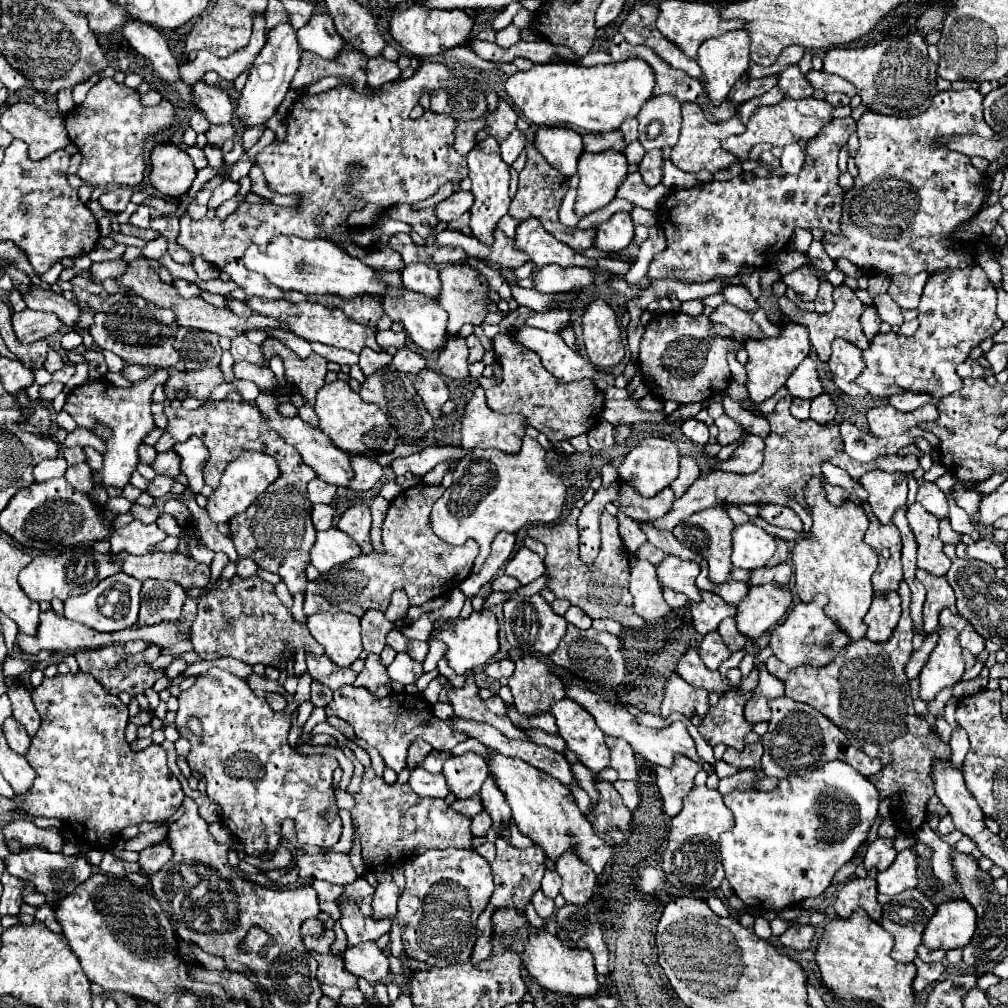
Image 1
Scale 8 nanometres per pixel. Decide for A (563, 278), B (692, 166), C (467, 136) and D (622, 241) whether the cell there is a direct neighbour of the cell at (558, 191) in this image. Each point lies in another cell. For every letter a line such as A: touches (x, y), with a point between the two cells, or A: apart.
A: apart
B: apart
C: apart
D: touches (595, 236)

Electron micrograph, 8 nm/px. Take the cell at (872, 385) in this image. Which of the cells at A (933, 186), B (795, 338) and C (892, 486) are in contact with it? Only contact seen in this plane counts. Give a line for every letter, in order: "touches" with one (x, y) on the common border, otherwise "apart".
A: touches (953, 268)
B: apart
C: apart

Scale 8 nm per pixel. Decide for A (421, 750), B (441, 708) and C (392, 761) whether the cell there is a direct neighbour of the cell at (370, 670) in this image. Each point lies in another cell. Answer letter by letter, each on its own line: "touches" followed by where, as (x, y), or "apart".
A: apart
B: apart
C: touches (371, 693)

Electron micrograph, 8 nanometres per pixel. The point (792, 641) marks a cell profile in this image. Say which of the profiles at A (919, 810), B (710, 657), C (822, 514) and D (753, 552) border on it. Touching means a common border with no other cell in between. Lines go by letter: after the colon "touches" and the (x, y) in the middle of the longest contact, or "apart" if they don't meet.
A: touches (808, 664)
B: apart
C: touches (829, 616)
D: apart

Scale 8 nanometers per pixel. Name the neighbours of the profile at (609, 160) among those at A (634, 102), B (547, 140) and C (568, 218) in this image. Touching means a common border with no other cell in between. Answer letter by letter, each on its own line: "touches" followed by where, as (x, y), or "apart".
A: apart
B: touches (577, 162)
C: touches (573, 205)

